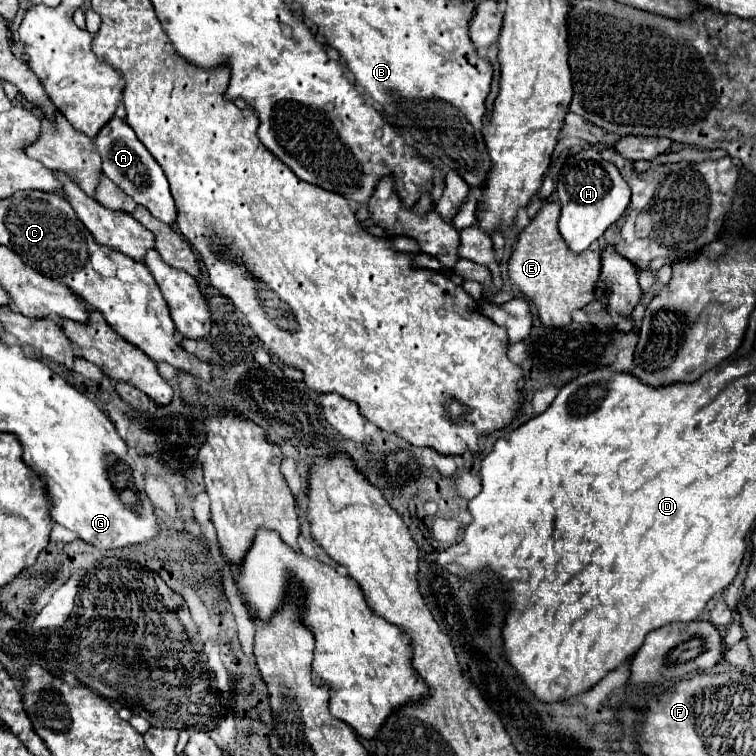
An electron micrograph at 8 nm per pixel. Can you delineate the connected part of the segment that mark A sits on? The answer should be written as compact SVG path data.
M114 116L94 138L94 146L96 152L102 158L102 172L114 182L118 184L128 196L132 196L138 204L146 206L154 218L172 224L176 218L176 206L174 200L170 196L170 188L168 188L168 180L162 172L162 168L158 166L158 162L152 158L152 154L144 148L144 144L138 140L138 136L134 134L134 130L120 120L118 116Z

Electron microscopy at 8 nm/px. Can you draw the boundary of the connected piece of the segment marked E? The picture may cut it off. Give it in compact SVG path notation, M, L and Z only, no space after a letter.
M546 202L530 224L520 232L514 252L508 262L508 276L528 300L538 308L538 318L544 326L566 326L572 322L572 312L584 308L594 300L594 286L600 274L600 242L586 248L582 254L574 254L564 244L558 232L560 206Z

